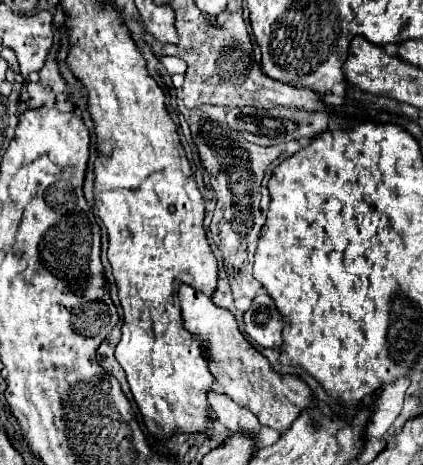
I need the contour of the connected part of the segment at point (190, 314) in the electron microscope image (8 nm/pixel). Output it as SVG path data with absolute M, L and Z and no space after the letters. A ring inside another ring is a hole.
M180 284L178 298L182 306L184 328L204 342L204 354L210 364L210 372L222 394L230 396L236 404L250 408L258 416L260 424L280 432L288 430L300 412L314 406L314 396L308 384L300 376L274 372L266 356L262 356L238 330L238 322L228 308L216 306L208 294L188 284Z

